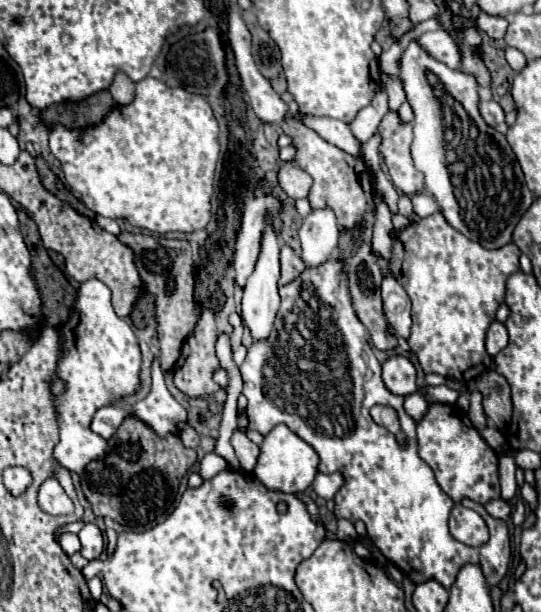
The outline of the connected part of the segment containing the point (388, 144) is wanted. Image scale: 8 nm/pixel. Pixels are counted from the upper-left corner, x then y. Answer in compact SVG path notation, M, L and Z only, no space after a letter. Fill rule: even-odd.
M388 112L376 134L382 138L378 152L388 166L392 184L398 192L412 196L418 192L424 192L424 174L414 168L414 160L410 154L412 144L412 122L404 122L398 112Z

